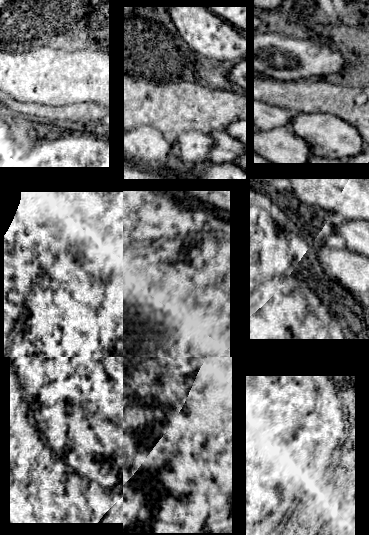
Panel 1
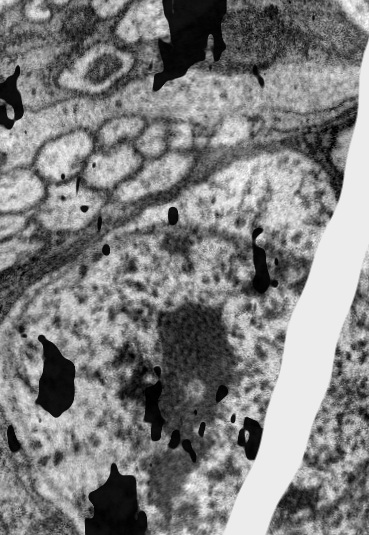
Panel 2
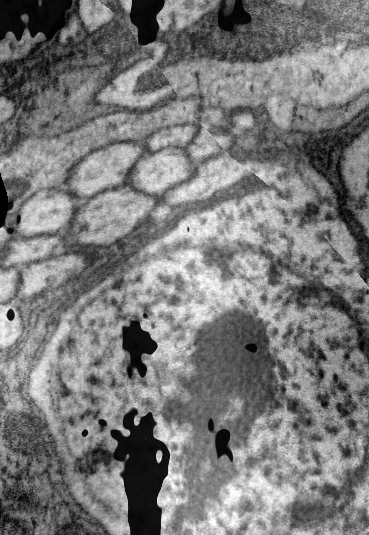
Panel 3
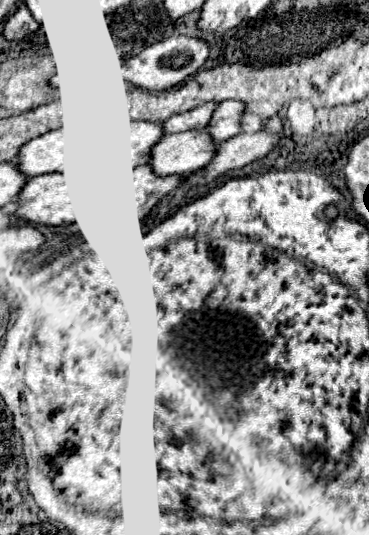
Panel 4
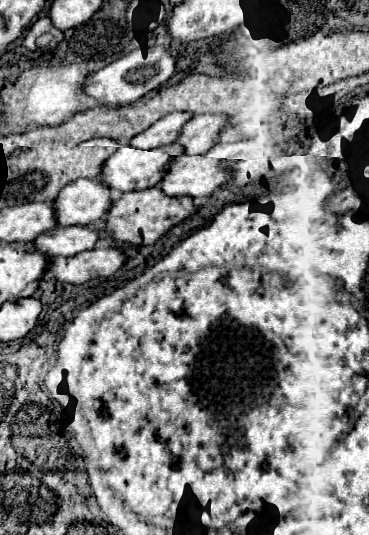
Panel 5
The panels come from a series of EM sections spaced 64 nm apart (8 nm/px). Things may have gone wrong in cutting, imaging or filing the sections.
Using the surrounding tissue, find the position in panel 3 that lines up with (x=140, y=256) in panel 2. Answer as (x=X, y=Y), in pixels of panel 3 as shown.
(x=176, y=267)

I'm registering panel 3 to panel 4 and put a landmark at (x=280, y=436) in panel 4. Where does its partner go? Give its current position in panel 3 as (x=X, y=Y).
(x=275, y=465)

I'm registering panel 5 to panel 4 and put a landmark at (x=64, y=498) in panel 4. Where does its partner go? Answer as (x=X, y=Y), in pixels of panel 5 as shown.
(x=110, y=501)

